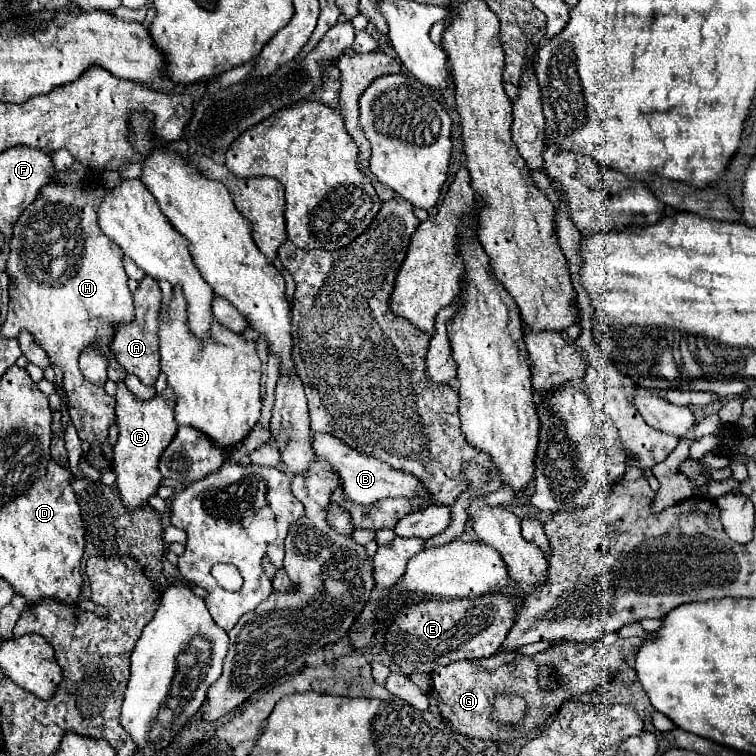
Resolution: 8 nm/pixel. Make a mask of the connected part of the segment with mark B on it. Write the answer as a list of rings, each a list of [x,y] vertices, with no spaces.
[[[314,434],[312,438],[312,446],[314,446],[314,454],[318,458],[324,458],[326,462],[330,462],[332,470],[340,476],[342,480],[342,488],[344,488],[344,494],[348,498],[352,498],[354,502],[358,504],[372,504],[372,502],[378,502],[382,498],[396,498],[396,496],[404,496],[404,498],[412,498],[412,496],[432,496],[428,494],[428,490],[418,482],[416,476],[412,474],[406,474],[406,472],[400,472],[400,470],[394,470],[392,466],[372,458],[372,456],[366,456],[366,454],[360,454],[352,448],[348,448],[348,444],[340,442],[338,438],[334,438],[332,434]]]

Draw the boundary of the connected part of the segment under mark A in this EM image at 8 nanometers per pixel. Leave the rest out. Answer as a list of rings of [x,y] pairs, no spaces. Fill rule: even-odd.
[[[144,276],[134,292],[134,306],[136,316],[132,324],[124,324],[116,328],[116,334],[112,336],[112,342],[108,344],[108,352],[112,358],[126,370],[136,374],[142,384],[154,386],[158,374],[160,374],[160,352],[158,352],[158,314],[160,314],[160,286],[152,276]]]

